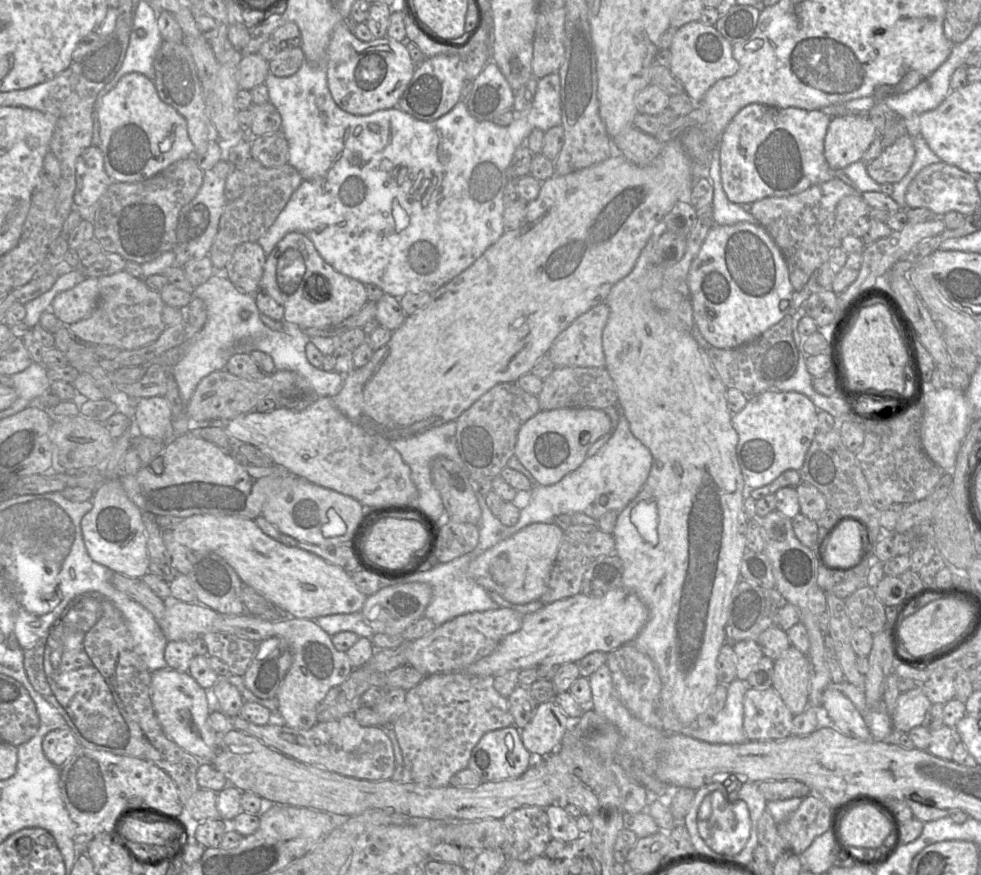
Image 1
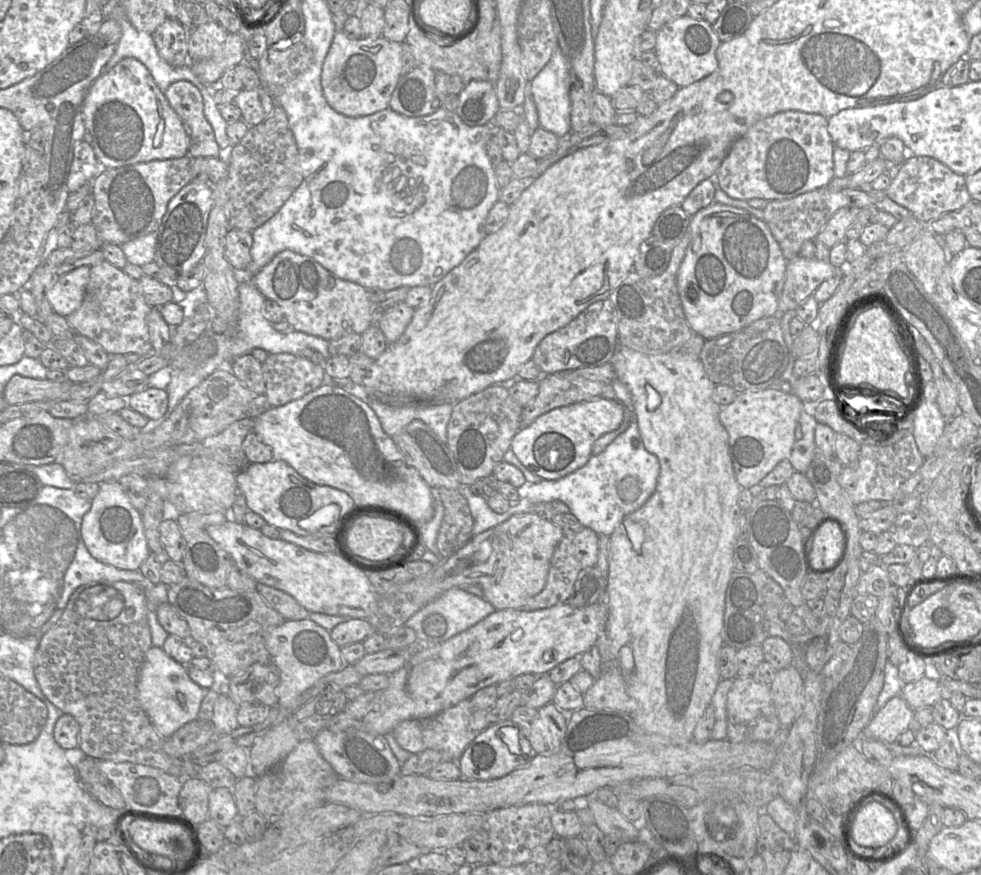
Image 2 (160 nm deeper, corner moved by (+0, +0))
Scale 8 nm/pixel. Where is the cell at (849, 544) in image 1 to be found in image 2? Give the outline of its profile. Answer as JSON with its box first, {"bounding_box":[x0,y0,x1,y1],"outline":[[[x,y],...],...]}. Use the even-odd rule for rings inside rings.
{"bounding_box":[807,523,842,571],"outline":[[[824,523],[814,531],[811,549],[807,555],[811,571],[820,571],[831,566],[842,549],[842,534],[835,523]]]}

